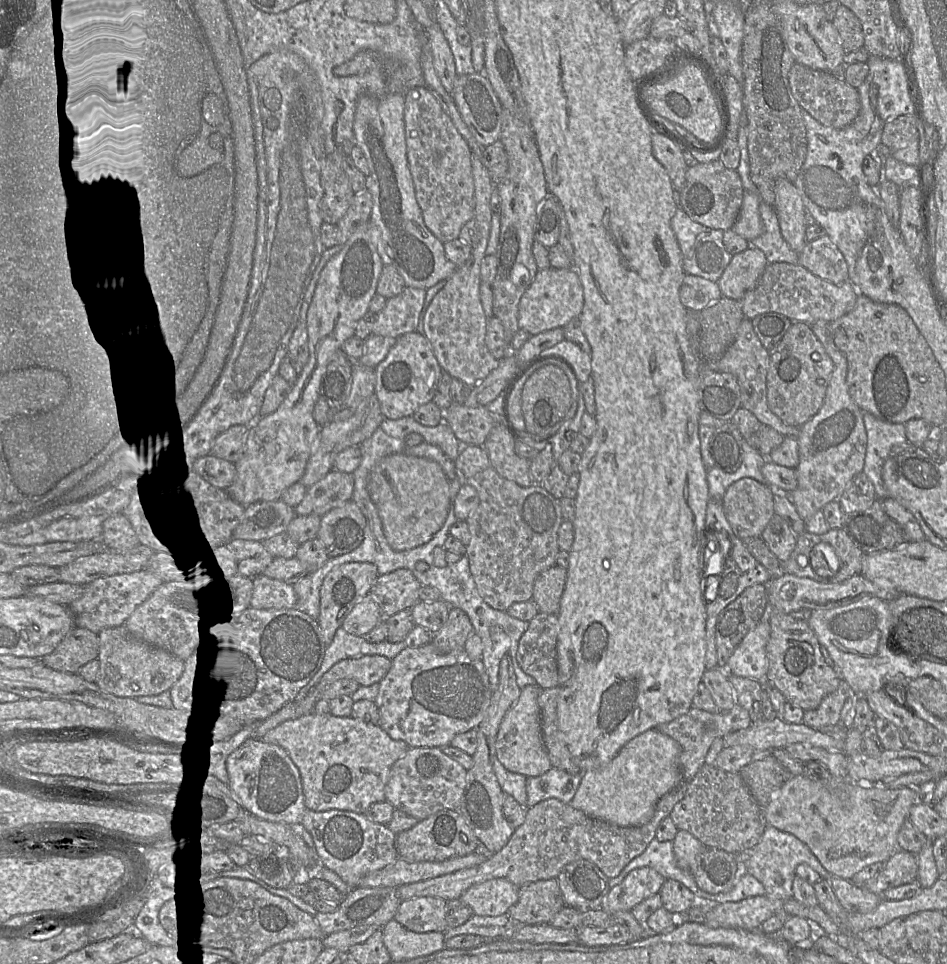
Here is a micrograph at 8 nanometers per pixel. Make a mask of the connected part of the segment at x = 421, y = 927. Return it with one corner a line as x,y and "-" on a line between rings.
417,897
400,902
395,920
402,926
416,933
442,932
448,928
446,922
447,901
438,897

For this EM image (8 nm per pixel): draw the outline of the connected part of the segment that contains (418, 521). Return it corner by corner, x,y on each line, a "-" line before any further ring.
392,454
372,469
367,482
383,532
395,551
406,551
428,543
441,530
450,509
450,480
441,466
429,459

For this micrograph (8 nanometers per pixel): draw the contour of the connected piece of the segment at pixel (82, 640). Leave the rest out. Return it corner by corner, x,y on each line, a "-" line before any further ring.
74,628
42,661
54,670
79,673
88,662
98,659
99,636
86,628

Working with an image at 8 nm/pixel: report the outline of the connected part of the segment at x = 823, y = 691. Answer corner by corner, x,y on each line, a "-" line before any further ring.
769,608
771,631
766,646
768,671
766,679
778,689
787,702
804,711
818,708
822,700
837,690
840,678
824,660
821,644
806,620

